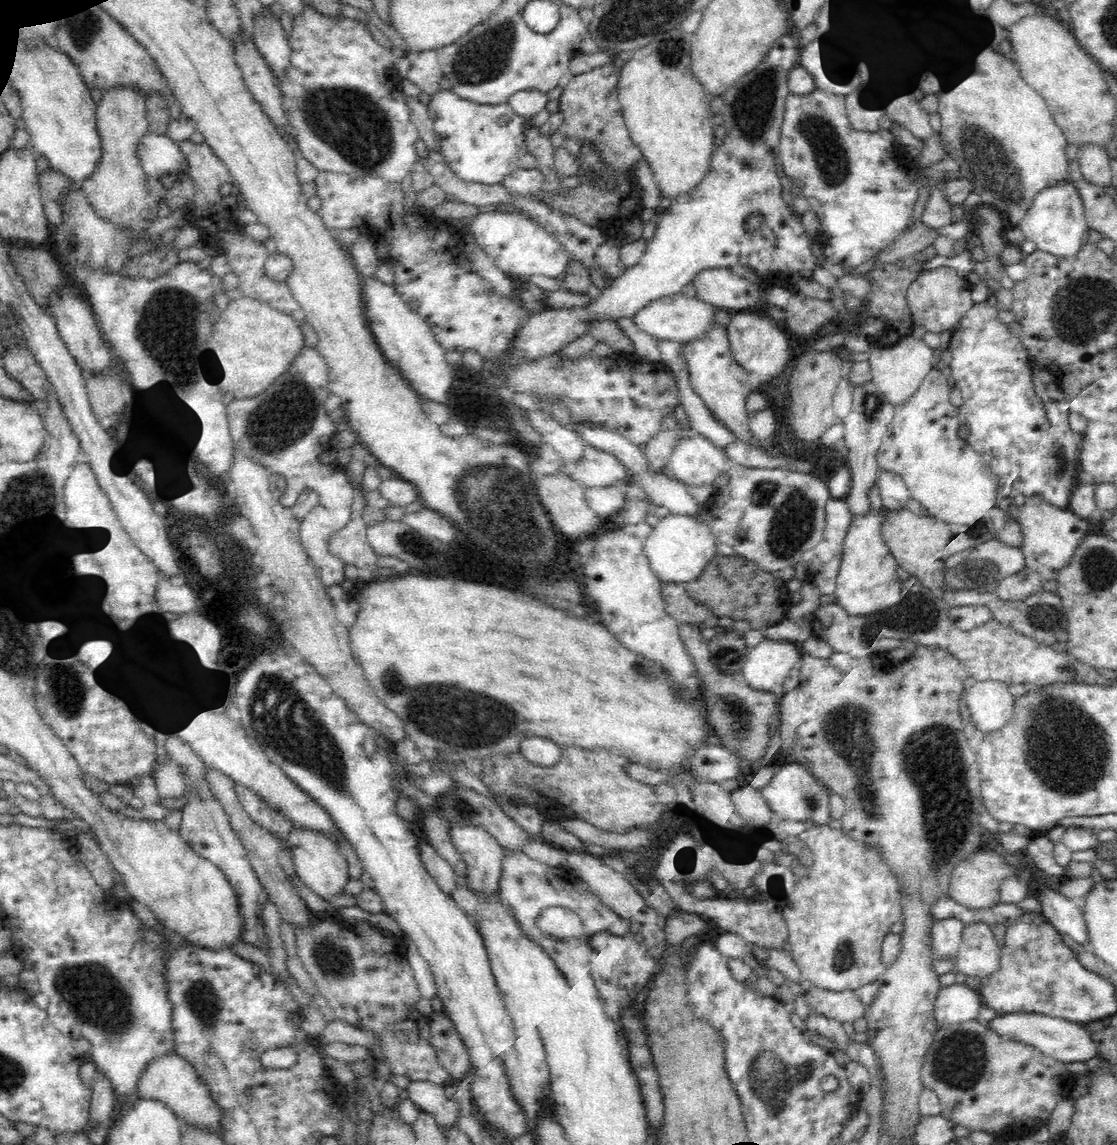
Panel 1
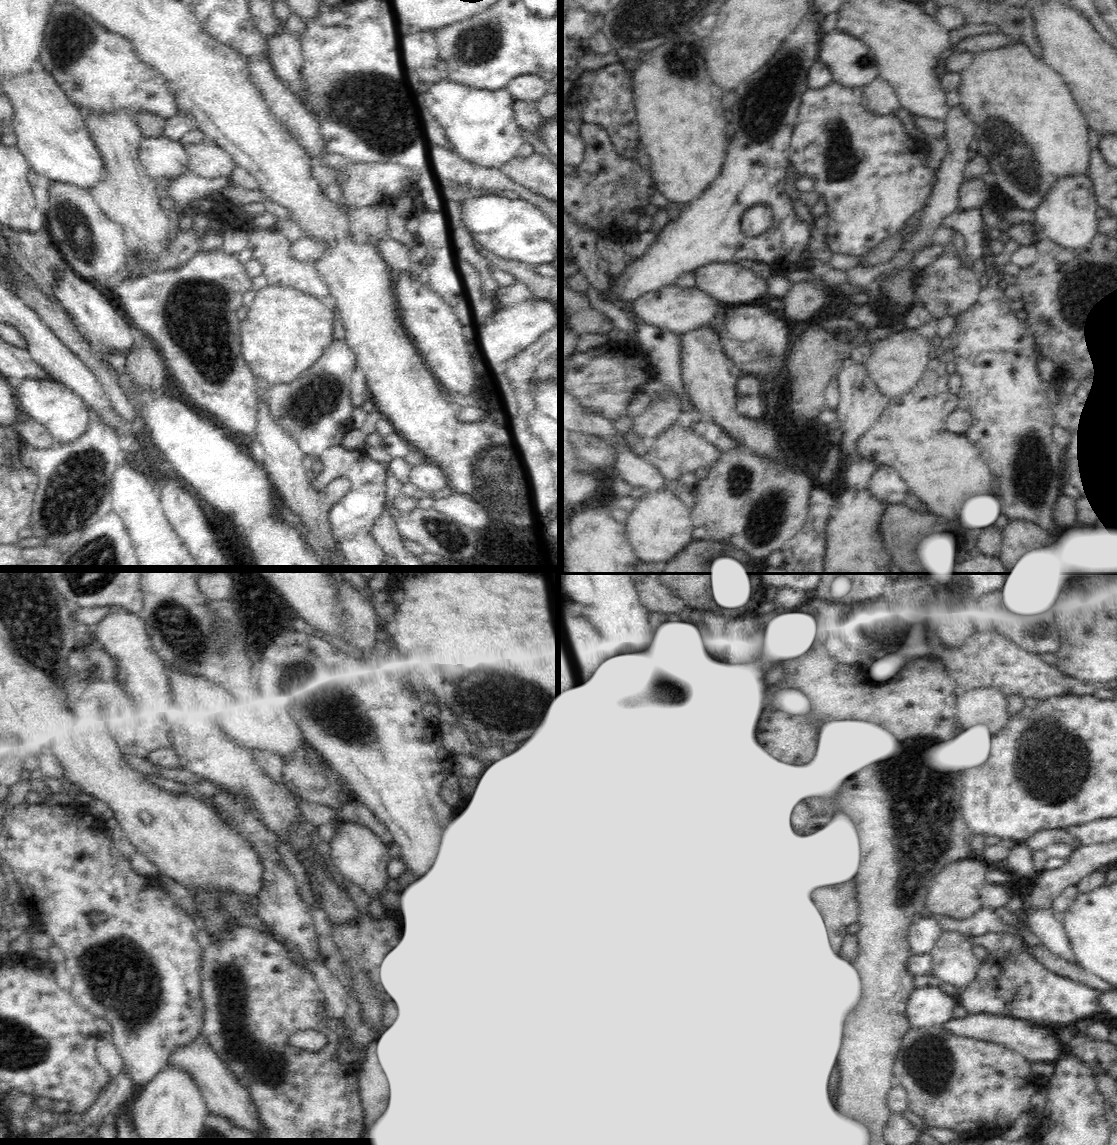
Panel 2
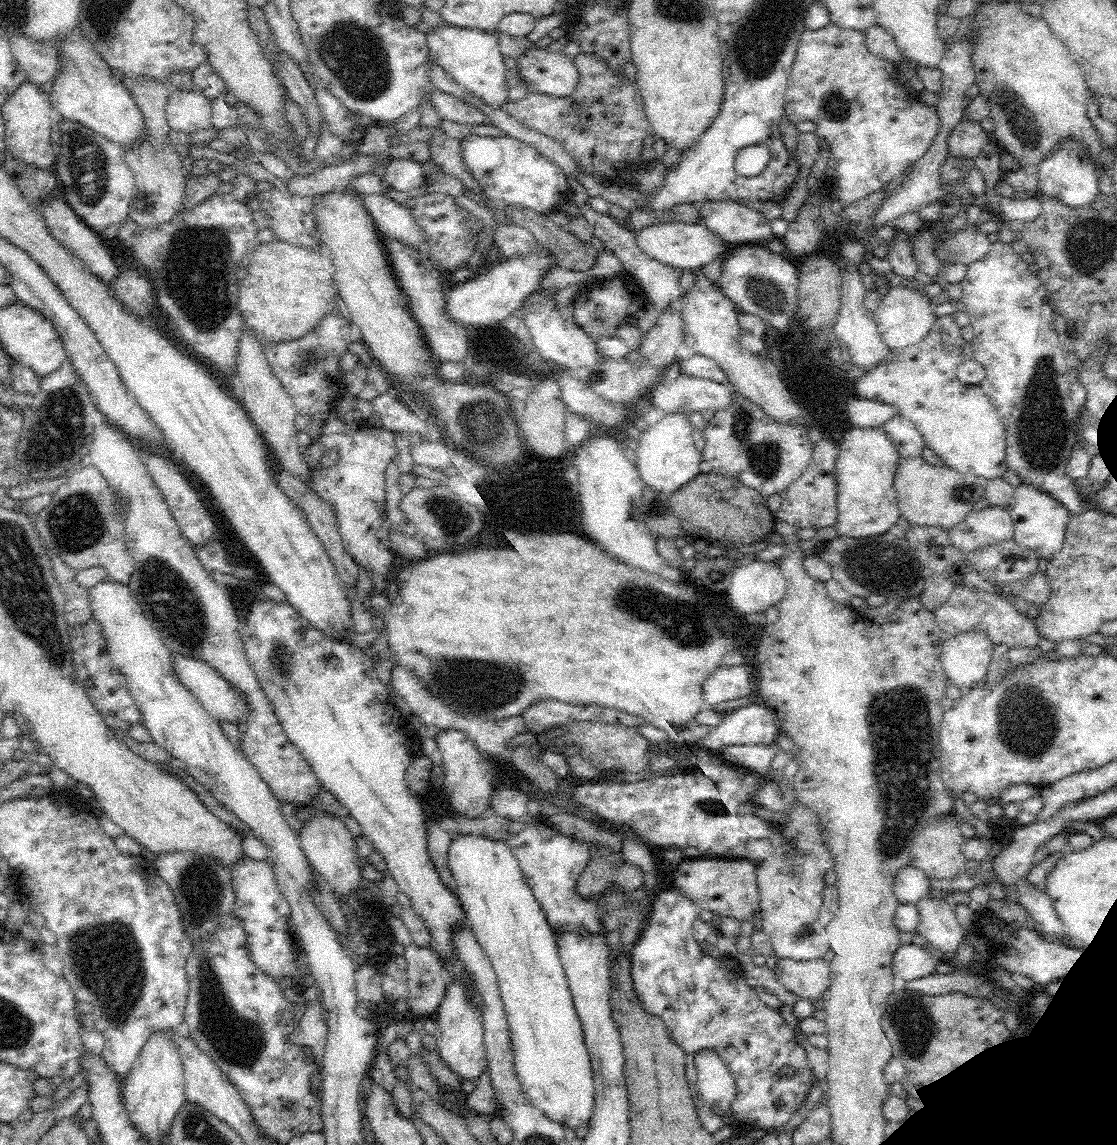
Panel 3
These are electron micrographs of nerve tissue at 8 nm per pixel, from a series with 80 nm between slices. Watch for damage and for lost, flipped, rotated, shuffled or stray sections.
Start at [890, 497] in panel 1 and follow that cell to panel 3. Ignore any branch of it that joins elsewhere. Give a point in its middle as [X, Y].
[908, 441]

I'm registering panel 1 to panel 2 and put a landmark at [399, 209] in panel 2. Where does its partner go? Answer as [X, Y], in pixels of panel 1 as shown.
[376, 230]

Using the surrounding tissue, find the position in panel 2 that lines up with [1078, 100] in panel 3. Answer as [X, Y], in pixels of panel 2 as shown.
[1085, 150]

